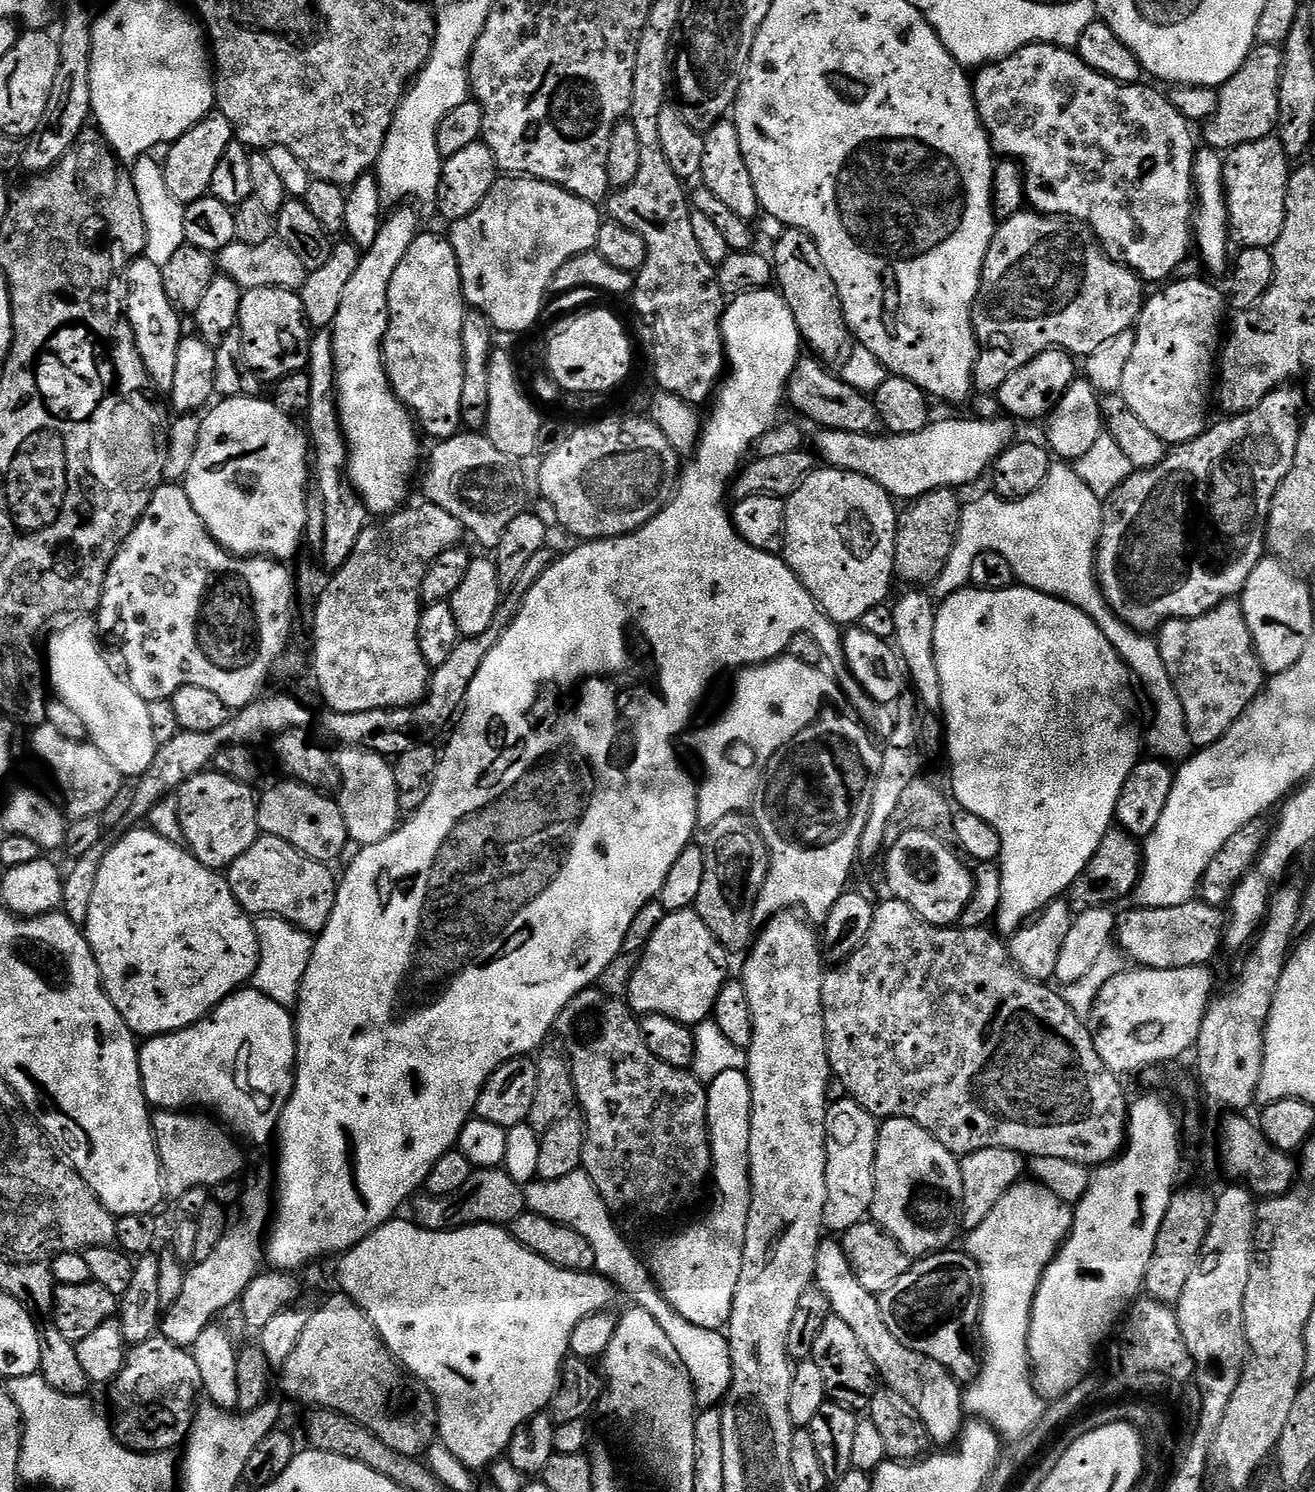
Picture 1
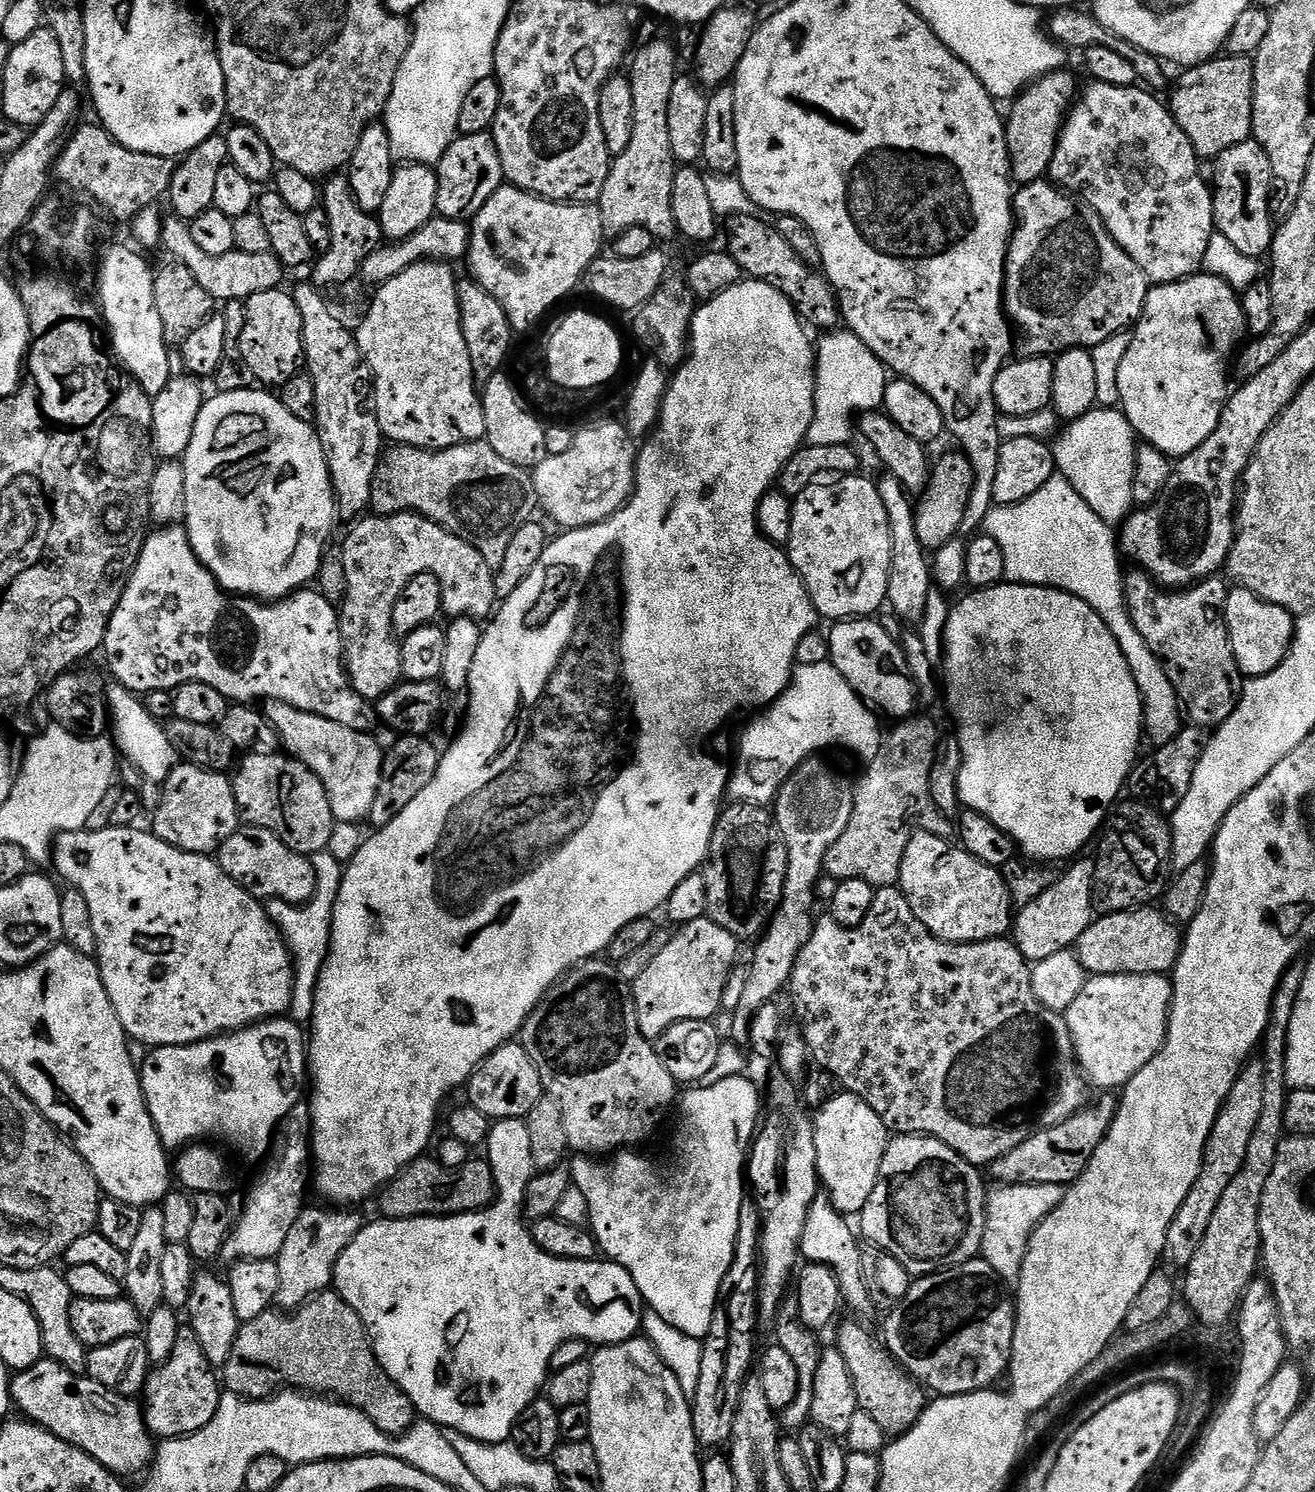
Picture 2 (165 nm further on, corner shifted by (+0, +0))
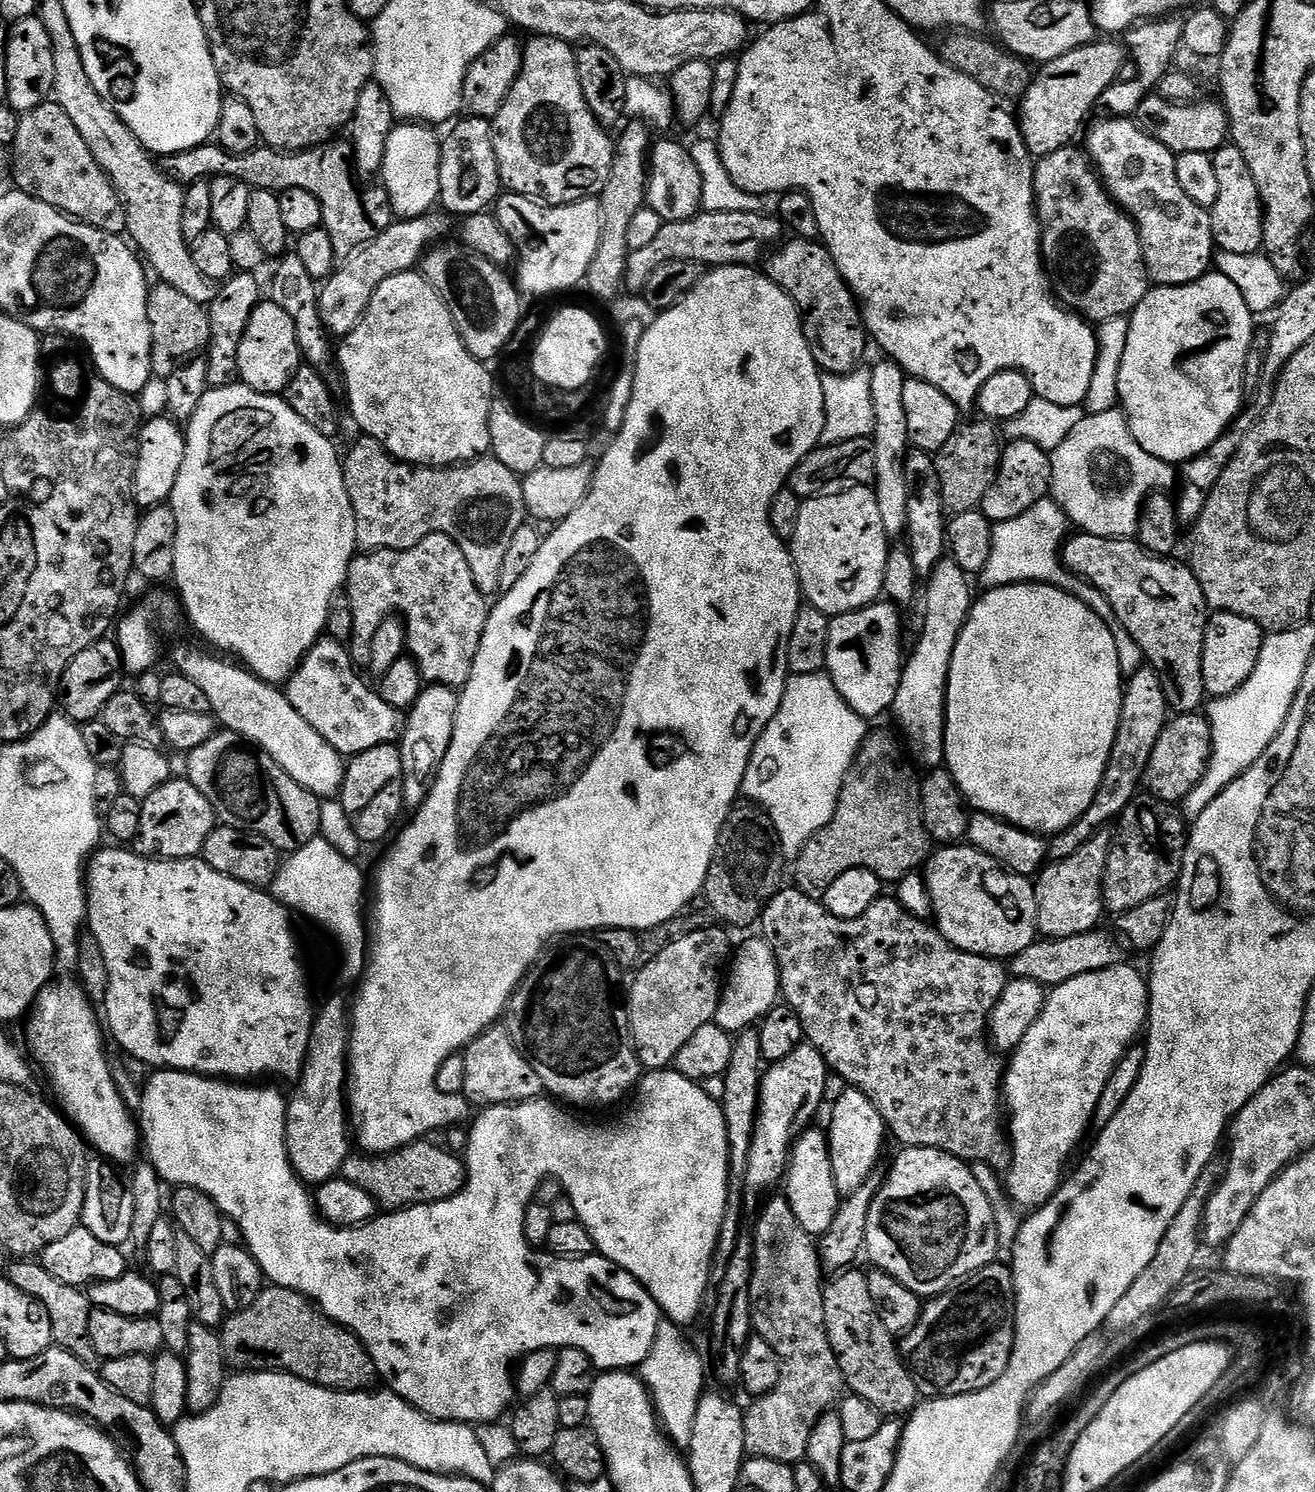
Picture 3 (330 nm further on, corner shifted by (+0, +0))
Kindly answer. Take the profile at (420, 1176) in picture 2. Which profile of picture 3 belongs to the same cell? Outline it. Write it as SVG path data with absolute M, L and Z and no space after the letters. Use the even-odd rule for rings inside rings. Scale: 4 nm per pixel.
M424 1138L415 1144L407 1144L396 1152L385 1152L383 1154L349 1154L341 1167L339 1175L346 1182L354 1182L354 1186L362 1186L366 1194L375 1198L377 1205L388 1212L402 1212L418 1206L419 1204L437 1204L456 1196L464 1189L466 1179L466 1164L459 1155L453 1154L448 1148L435 1148Z

